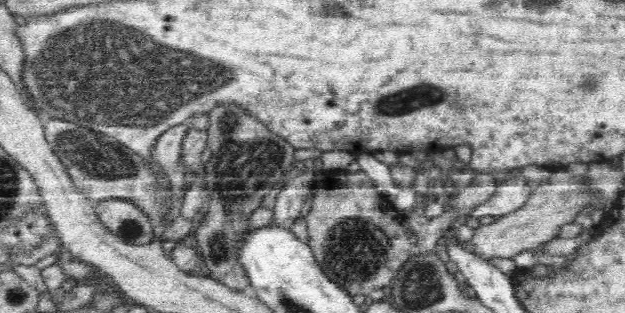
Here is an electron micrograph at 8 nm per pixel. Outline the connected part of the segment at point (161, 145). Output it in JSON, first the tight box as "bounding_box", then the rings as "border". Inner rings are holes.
{"bounding_box":[152,122,189,196],"border":[[[187,122],[170,127],[157,138],[157,143],[155,143],[152,151],[152,159],[166,173],[169,188],[172,194],[177,196],[182,191],[185,179],[185,169],[181,166],[181,153],[188,129],[189,124]]]}

